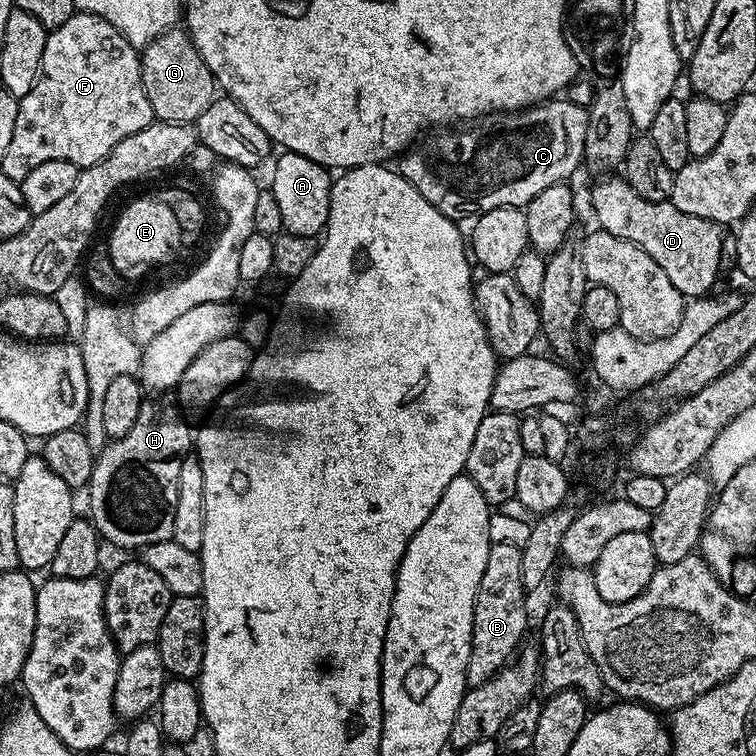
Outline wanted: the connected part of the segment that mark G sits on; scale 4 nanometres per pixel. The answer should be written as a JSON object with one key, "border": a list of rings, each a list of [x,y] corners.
{"border":[[[179,27],[163,32],[154,42],[150,42],[140,52],[140,69],[142,70],[142,86],[146,90],[146,98],[150,98],[152,114],[156,120],[165,120],[171,124],[191,124],[200,117],[202,110],[210,106],[210,102],[217,99],[218,85],[210,74],[206,62],[202,62],[202,54],[192,44],[187,31]]]}

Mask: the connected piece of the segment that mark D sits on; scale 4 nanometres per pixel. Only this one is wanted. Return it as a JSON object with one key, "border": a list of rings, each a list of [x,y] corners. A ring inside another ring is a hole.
{"border":[[[612,174],[609,180],[600,180],[592,188],[592,212],[601,229],[626,242],[634,242],[658,266],[662,266],[662,274],[674,282],[674,286],[686,298],[699,298],[713,291],[712,283],[720,272],[720,255],[724,252],[725,229],[706,218],[694,218],[694,214],[682,214],[682,210],[675,208],[669,201],[650,202],[638,194],[619,175]]]}

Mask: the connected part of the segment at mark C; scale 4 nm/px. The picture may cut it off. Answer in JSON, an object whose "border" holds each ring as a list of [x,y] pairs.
{"border":[[[564,99],[545,100],[543,104],[532,104],[518,112],[492,112],[459,130],[429,131],[399,157],[398,171],[422,198],[426,198],[426,202],[430,202],[430,206],[434,206],[434,210],[457,222],[463,221],[463,216],[475,218],[499,208],[524,208],[534,194],[542,194],[546,186],[565,183],[572,178],[568,176],[575,174],[576,167],[585,163],[588,110],[583,103]]]}

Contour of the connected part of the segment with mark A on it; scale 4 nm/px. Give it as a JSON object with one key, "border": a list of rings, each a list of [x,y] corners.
{"border":[[[287,150],[279,154],[281,156],[275,157],[276,165],[272,168],[270,191],[278,202],[278,211],[282,214],[284,231],[299,236],[319,237],[328,227],[333,177],[329,169],[323,168],[321,164],[302,154]]]}

